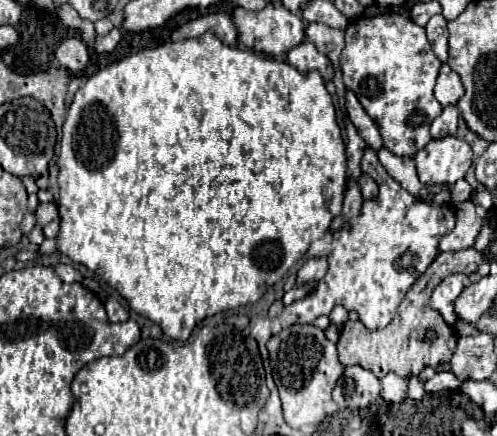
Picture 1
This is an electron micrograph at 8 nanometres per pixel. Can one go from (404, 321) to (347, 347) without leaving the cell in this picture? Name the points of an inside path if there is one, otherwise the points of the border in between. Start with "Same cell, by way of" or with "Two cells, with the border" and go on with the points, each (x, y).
Same cell, by way of (390, 339), (374, 346), (367, 354)

